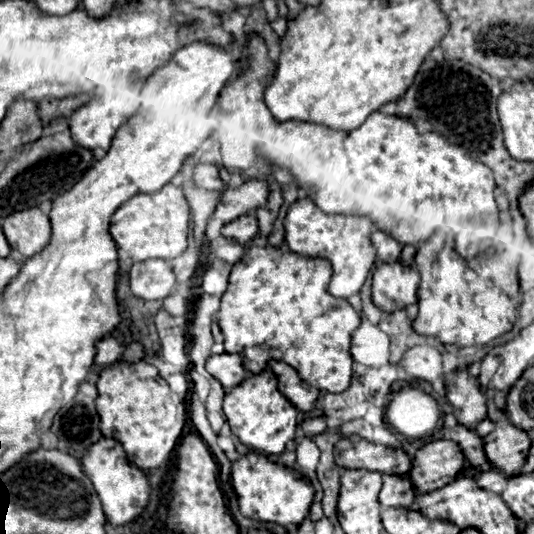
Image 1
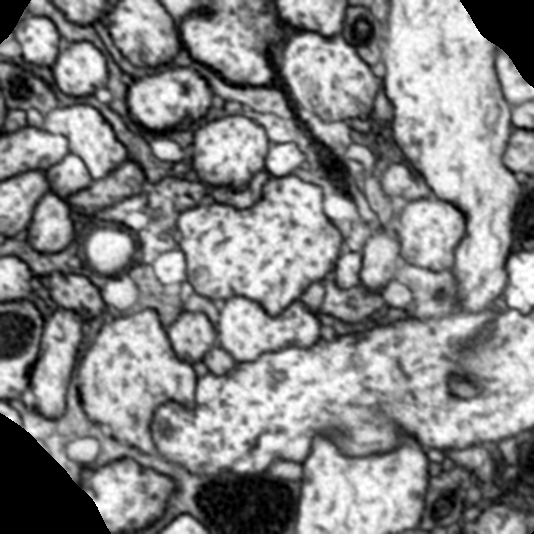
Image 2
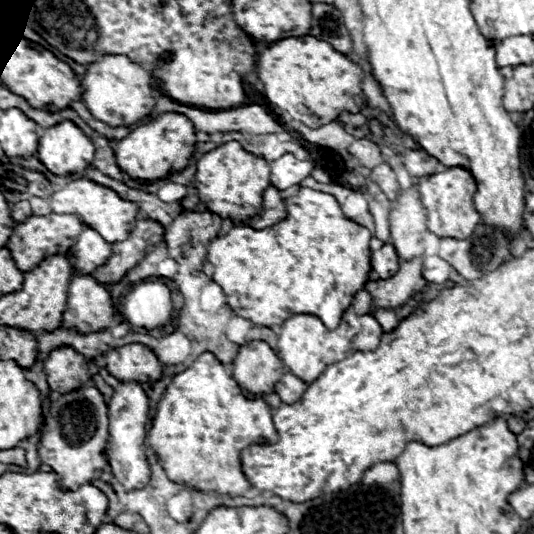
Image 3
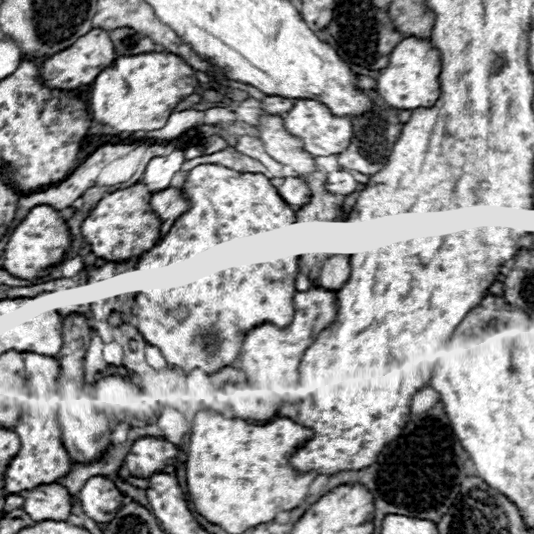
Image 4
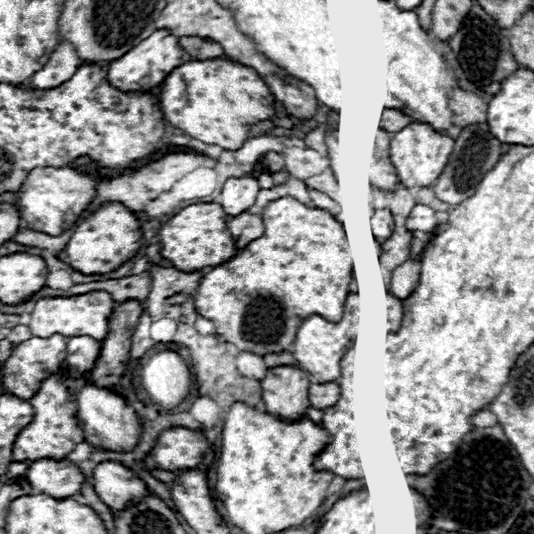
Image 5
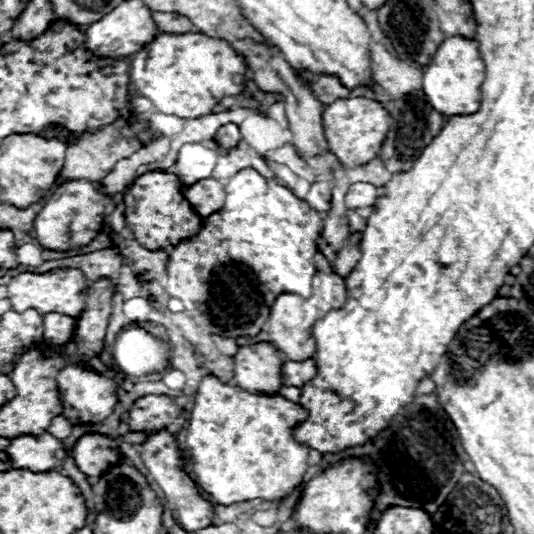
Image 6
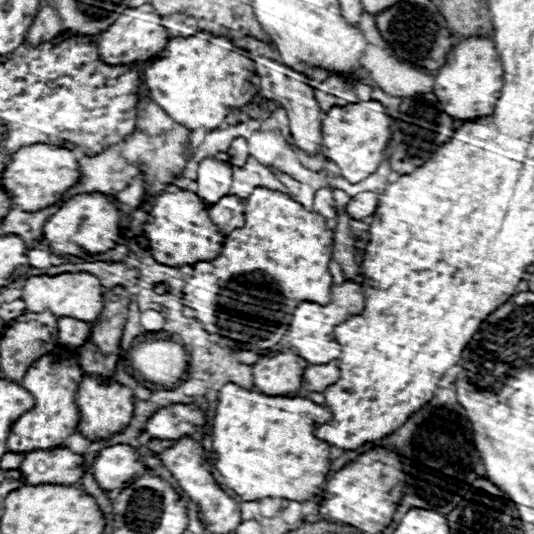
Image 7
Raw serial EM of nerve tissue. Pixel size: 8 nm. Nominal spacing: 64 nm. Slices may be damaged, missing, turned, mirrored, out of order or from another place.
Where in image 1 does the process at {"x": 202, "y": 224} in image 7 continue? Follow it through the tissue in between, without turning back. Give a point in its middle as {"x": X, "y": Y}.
{"x": 259, "y": 413}

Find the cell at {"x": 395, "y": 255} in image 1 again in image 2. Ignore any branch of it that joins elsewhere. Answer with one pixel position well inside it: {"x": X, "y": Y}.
{"x": 218, "y": 362}

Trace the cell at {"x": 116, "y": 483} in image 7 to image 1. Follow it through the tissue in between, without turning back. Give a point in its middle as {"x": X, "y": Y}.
{"x": 507, "y": 448}

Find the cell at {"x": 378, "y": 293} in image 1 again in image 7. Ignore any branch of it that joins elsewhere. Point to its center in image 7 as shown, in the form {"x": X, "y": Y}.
{"x": 278, "y": 374}

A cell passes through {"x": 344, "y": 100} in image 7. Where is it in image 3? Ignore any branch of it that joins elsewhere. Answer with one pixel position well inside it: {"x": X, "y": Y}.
{"x": 419, "y": 164}

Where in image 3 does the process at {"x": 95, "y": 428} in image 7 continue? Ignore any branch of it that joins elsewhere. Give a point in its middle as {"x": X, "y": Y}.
{"x": 88, "y": 308}

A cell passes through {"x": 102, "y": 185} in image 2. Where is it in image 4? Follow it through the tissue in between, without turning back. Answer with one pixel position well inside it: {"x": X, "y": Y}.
{"x": 77, "y": 337}

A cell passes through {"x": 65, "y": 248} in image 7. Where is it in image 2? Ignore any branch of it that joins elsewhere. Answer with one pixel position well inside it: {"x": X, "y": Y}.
{"x": 177, "y": 98}

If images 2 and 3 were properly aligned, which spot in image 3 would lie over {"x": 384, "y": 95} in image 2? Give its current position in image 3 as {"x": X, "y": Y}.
{"x": 367, "y": 80}

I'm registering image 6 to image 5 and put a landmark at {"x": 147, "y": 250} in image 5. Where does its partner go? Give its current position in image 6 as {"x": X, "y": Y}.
{"x": 109, "y": 222}

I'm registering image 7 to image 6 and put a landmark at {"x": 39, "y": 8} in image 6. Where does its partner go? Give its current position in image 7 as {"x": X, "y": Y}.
{"x": 44, "y": 22}

